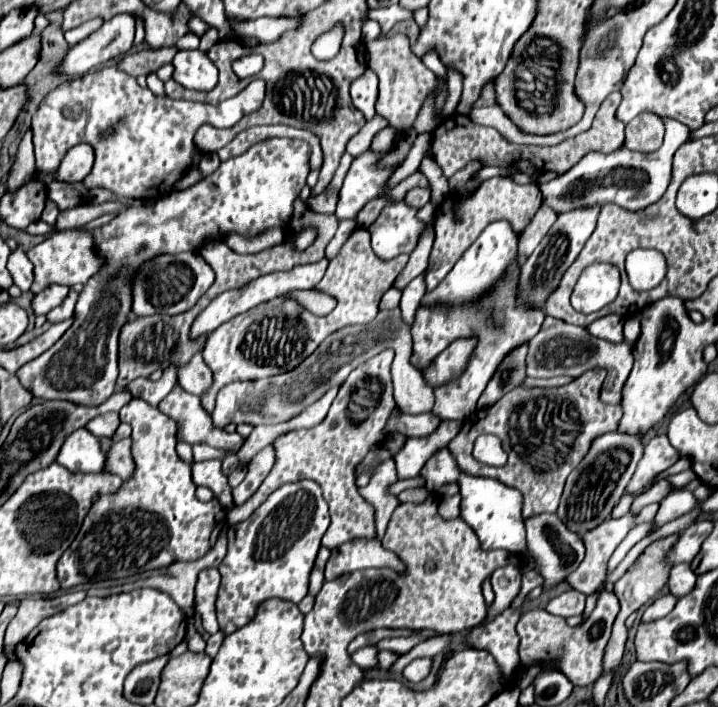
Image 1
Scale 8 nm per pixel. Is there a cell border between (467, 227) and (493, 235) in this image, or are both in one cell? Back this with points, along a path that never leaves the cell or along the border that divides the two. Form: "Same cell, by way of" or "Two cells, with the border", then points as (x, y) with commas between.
Two cells, with the border (426, 292), (435, 289), (447, 276), (465, 251), (485, 230), (487, 225), (498, 220), (507, 220), (511, 223), (514, 232), (518, 234)

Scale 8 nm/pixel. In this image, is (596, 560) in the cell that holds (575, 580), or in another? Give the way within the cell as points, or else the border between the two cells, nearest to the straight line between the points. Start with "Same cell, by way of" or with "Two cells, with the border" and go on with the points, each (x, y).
Same cell, by way of (586, 569)

